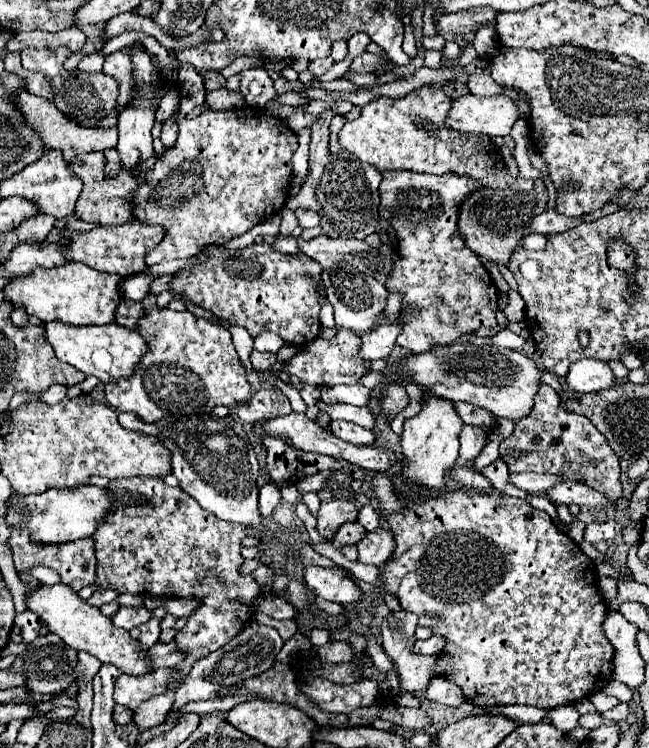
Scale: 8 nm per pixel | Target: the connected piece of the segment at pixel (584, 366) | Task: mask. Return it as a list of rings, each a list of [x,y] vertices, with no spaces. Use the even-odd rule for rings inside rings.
[[[583,358],[575,364],[571,364],[565,384],[567,384],[567,388],[571,388],[573,392],[579,392],[579,394],[601,392],[615,384],[615,374],[607,362]]]

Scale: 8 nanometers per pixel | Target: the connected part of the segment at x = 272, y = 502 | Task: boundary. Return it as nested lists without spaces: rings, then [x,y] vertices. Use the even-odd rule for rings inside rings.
[[[273,482],[265,484],[265,486],[259,490],[259,512],[261,512],[261,516],[270,514],[280,502],[280,499],[280,486],[277,486],[277,484]]]

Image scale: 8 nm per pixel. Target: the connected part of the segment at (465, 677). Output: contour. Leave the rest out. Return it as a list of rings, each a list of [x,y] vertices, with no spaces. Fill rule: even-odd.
[[[387,472],[373,474],[371,494],[377,500],[377,508],[383,512],[383,516],[389,522],[391,530],[395,532],[395,540],[397,540],[397,550],[393,552],[391,560],[383,566],[383,572],[381,572],[381,576],[383,576],[381,590],[385,594],[393,594],[399,600],[401,610],[417,614],[419,626],[429,626],[433,630],[433,634],[445,638],[445,646],[435,660],[435,674],[457,684],[461,688],[463,696],[467,698],[467,702],[483,706],[483,708],[507,706],[507,704],[557,708],[557,706],[565,706],[565,704],[575,704],[575,702],[587,698],[589,694],[599,692],[611,680],[615,652],[613,652],[613,644],[605,638],[605,632],[603,632],[603,622],[607,616],[607,602],[601,598],[601,594],[597,590],[595,562],[591,560],[591,566],[589,566],[589,556],[585,556],[581,552],[581,548],[555,526],[555,522],[551,520],[551,516],[547,512],[533,508],[527,500],[519,500],[519,498],[499,494],[499,492],[483,494],[483,492],[467,490],[467,488],[445,492],[439,498],[423,498],[423,500],[417,498],[415,502],[407,502],[405,498],[401,498],[395,492],[393,480]],[[425,612],[437,612],[441,616],[441,620],[427,618]]]

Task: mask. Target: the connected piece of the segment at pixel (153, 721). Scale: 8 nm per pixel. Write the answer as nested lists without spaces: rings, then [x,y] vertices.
[[[171,690],[171,694],[163,694],[163,698],[151,698],[143,702],[143,706],[139,706],[139,710],[135,712],[135,724],[139,726],[141,732],[165,722],[163,714],[167,714],[167,706],[171,706],[173,696],[175,690]]]

